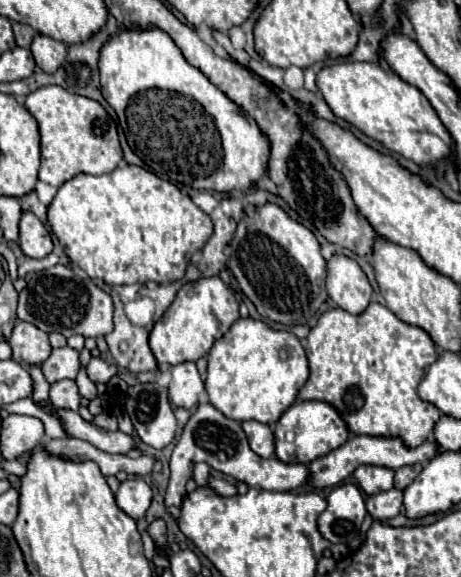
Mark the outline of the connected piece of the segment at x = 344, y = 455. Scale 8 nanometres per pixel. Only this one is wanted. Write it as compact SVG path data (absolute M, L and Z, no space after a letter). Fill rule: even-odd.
M351 434L349 440L331 450L329 454L325 456L319 456L315 458L309 466L311 466L311 480L309 484L317 486L317 488L325 488L325 486L337 486L339 482L343 482L347 476L353 474L353 470L361 464L375 464L375 466L387 466L387 468L401 468L401 466L407 466L407 464L415 464L415 462L425 462L425 460L431 460L433 456L437 454L437 444L425 440L421 446L417 448L409 448L401 438L393 438L393 436L357 436L357 434Z

